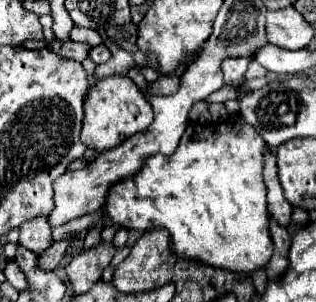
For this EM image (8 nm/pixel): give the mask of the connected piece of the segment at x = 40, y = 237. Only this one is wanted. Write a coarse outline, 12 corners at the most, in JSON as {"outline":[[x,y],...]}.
{"outline":[[46,217],[20,225],[18,245],[40,255],[52,245]]}

